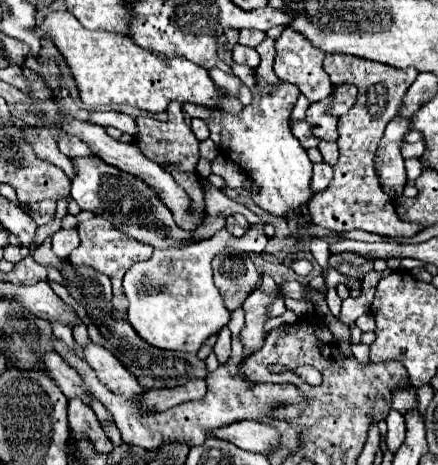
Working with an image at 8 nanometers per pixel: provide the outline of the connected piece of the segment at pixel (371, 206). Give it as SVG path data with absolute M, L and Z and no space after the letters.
M328 54L324 58L324 70L334 84L344 80L358 88L358 100L348 110L348 114L338 118L338 150L340 158L334 166L334 178L330 186L318 192L308 210L310 218L316 226L328 228L332 232L350 232L350 230L364 230L378 236L414 236L422 230L420 224L402 222L396 214L394 202L380 190L376 170L374 170L374 150L380 144L386 124L398 114L402 106L402 96L418 76L414 68L398 70L390 68L380 62L362 60L348 54Z

